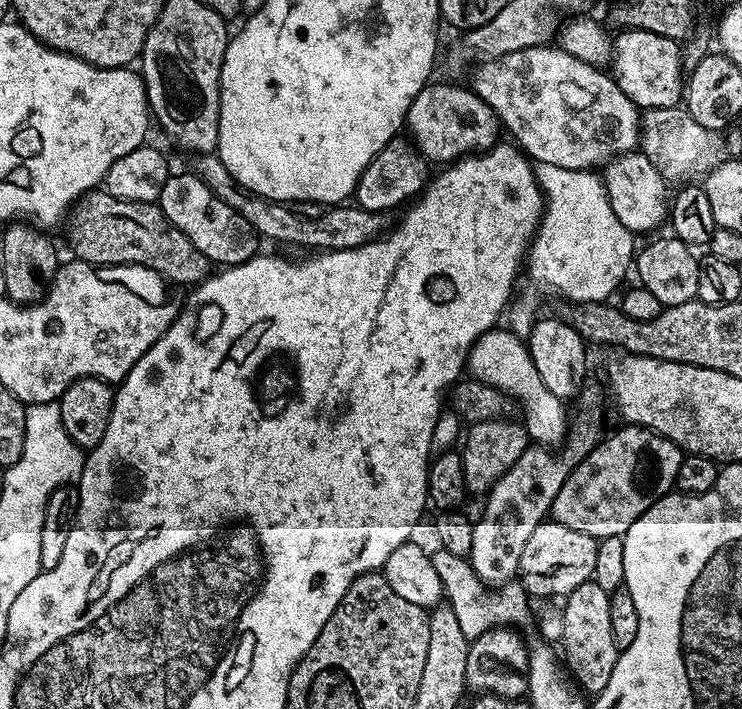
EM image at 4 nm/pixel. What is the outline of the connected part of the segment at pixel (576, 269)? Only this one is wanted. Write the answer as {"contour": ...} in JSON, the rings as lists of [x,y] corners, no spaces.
{"contour":[[[536,164],[536,181],[540,184],[540,191],[544,194],[544,214],[540,217],[540,224],[536,227],[536,234],[530,241],[530,247],[526,253],[526,276],[533,280],[538,287],[548,287],[550,291],[557,292],[562,299],[568,300],[572,304],[598,304],[609,299],[608,295],[619,286],[624,280],[624,275],[629,275],[630,269],[634,264],[634,247],[632,240],[634,233],[622,222],[618,222],[618,214],[610,206],[610,198],[606,194],[606,186],[603,179],[592,170],[566,170],[562,166],[550,166],[549,164]]]}

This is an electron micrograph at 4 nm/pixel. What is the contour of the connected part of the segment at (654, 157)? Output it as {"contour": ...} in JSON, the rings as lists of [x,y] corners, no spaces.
{"contour":[[[680,106],[674,108],[650,108],[640,117],[639,151],[643,152],[646,158],[650,158],[650,162],[654,162],[658,174],[662,174],[665,181],[668,182],[680,180],[683,176],[700,178],[711,172],[725,155],[724,148],[720,145],[720,138],[717,133],[710,131],[706,126],[698,126],[698,122],[694,122],[694,118],[690,118],[690,114]]]}

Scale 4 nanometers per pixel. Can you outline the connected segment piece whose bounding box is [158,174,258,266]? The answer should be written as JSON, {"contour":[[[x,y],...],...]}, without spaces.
{"contour":[[[189,174],[189,176],[169,175],[168,181],[162,186],[162,194],[158,201],[158,206],[164,211],[164,217],[169,220],[175,228],[182,230],[190,242],[206,258],[216,266],[231,266],[233,264],[245,264],[257,255],[258,237],[256,231],[238,214],[238,210],[233,210],[231,206],[226,206],[206,182],[202,182],[199,176]]]}

